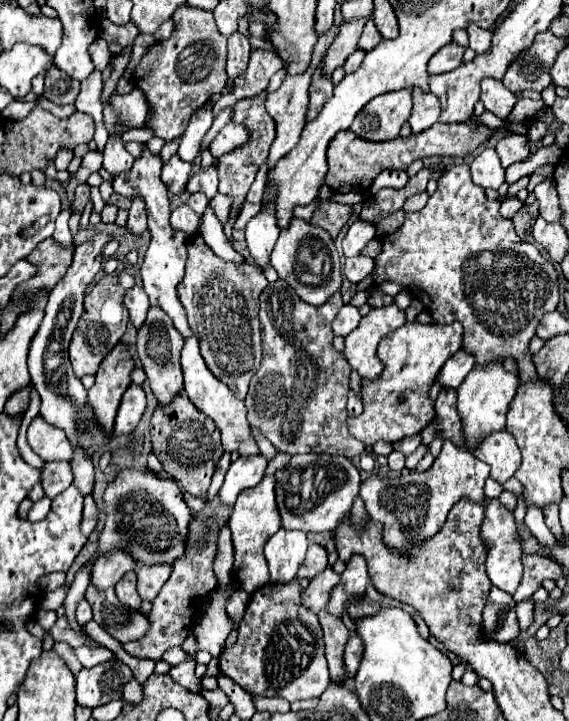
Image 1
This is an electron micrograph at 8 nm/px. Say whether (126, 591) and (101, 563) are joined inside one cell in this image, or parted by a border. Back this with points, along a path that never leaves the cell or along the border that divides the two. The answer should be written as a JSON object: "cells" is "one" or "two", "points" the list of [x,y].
{"cells":"two","points":[[115,587],[117,585],[117,582],[119,582],[119,580],[121,580],[123,576],[126,576],[129,572],[136,571]]}

